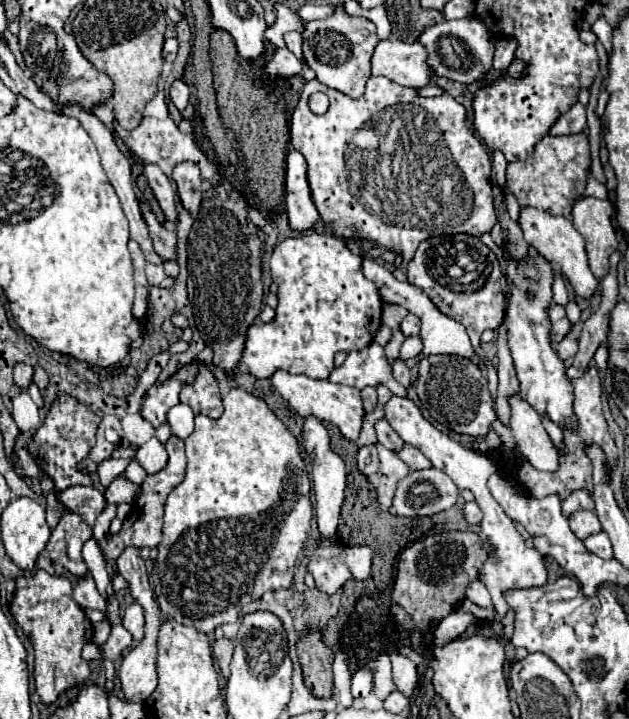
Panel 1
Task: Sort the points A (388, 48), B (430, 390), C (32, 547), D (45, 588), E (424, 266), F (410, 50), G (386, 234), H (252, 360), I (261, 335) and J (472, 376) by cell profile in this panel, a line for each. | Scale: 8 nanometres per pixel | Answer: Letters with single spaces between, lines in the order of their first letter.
A F
B J
C
D
E
G
H I

